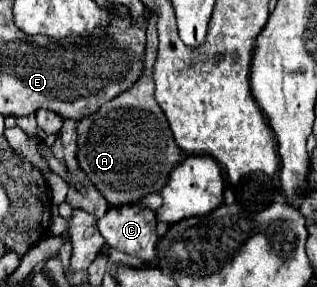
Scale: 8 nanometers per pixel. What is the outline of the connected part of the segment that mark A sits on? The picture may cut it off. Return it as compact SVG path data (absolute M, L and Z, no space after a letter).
M149 16L143 74L129 90L105 102L95 114L87 116L77 128L79 166L87 174L87 178L97 186L97 190L105 196L105 200L109 200L111 206L135 204L147 194L159 192L165 186L169 172L183 158L183 152L179 150L179 146L175 146L173 134L169 132L167 118L153 98L151 70L155 62L155 52L157 52L157 30L155 18Z

